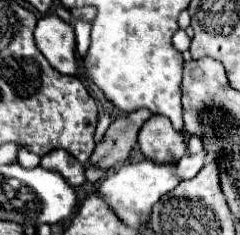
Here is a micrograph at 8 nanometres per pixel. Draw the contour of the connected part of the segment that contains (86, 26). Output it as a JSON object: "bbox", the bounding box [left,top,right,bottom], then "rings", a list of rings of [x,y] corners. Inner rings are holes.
{"bbox":[74,19,92,55],"rings":[[[76,19],[74,21],[78,55],[84,55],[88,51],[88,47],[90,47],[90,31],[92,31],[92,21],[86,21],[86,19]]]}

